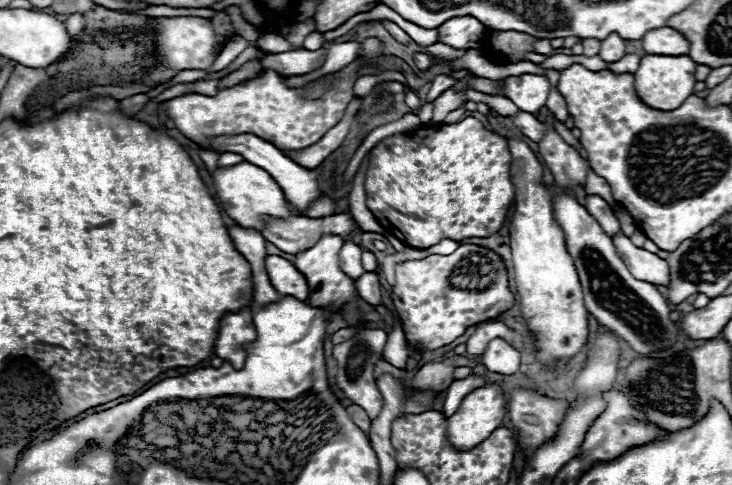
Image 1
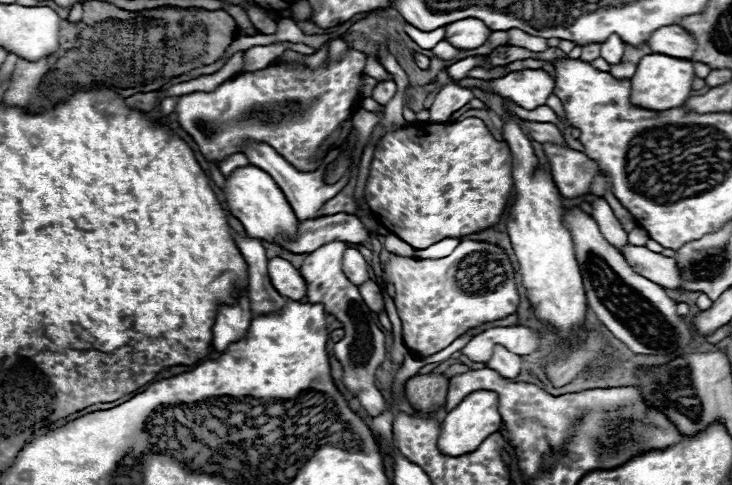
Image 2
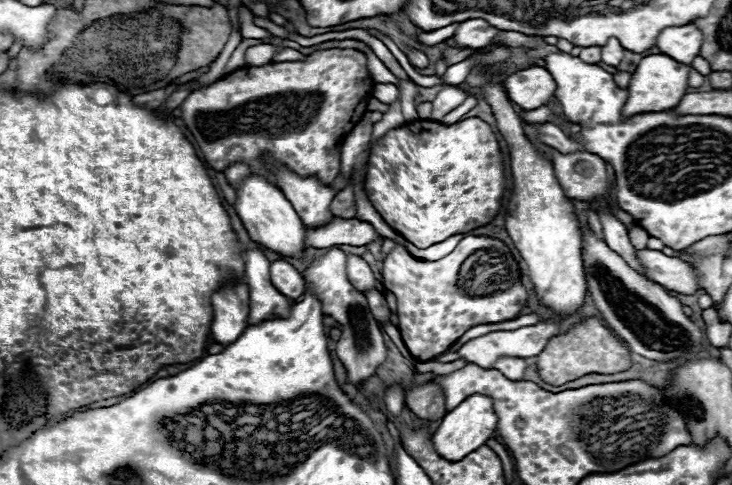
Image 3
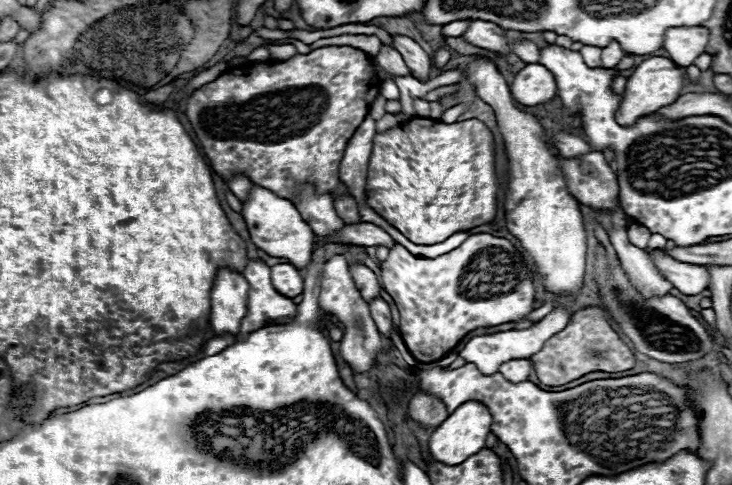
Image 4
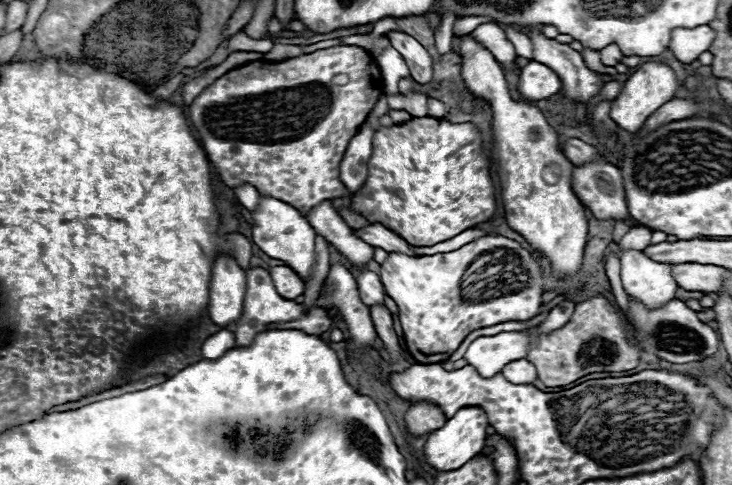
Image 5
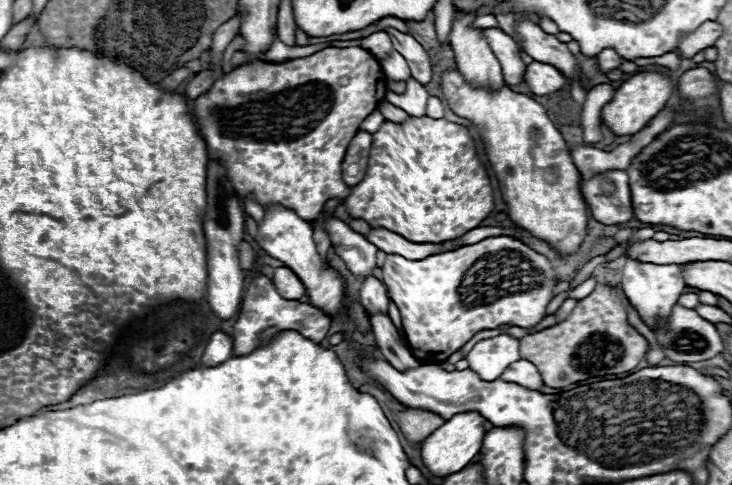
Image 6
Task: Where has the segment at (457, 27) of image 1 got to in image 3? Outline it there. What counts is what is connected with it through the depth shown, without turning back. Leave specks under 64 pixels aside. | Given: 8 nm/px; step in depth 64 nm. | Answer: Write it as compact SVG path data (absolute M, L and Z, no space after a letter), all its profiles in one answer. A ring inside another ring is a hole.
M470 18L458 24L458 30L454 32L454 40L458 46L464 48L484 48L490 44L490 40L498 34L494 26L490 26L486 20L480 18Z

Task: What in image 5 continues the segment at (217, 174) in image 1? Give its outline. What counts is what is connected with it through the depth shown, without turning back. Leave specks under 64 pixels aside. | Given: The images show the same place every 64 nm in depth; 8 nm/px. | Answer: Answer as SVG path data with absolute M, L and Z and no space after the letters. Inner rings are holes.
M260 196L258 208L250 212L252 216L252 240L254 244L268 256L276 260L284 260L290 268L294 268L304 280L308 278L310 266L314 264L314 238L316 232L306 222L306 218L290 204L276 200L272 196Z

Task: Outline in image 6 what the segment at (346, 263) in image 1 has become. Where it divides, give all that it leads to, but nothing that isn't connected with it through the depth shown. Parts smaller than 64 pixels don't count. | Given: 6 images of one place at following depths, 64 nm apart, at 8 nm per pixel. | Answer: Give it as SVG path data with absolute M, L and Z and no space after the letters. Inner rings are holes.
M368 276L362 280L362 288L360 288L360 304L370 312L386 312L388 310L388 294L386 294L386 286L374 278Z

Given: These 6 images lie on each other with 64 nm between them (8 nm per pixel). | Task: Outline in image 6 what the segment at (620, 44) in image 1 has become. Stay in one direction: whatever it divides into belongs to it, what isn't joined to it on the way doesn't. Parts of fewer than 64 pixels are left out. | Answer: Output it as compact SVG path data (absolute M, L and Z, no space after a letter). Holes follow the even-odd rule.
M606 48L598 54L598 64L602 70L612 70L612 68L618 68L622 64L622 56L618 56L618 52L614 48Z

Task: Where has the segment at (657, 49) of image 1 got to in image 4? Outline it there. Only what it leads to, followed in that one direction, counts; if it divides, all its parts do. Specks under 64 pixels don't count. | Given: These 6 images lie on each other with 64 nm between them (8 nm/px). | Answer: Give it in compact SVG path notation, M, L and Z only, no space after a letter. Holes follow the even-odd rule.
M702 26L668 28L664 34L664 50L680 66L690 66L694 58L704 54L708 42L708 30Z

